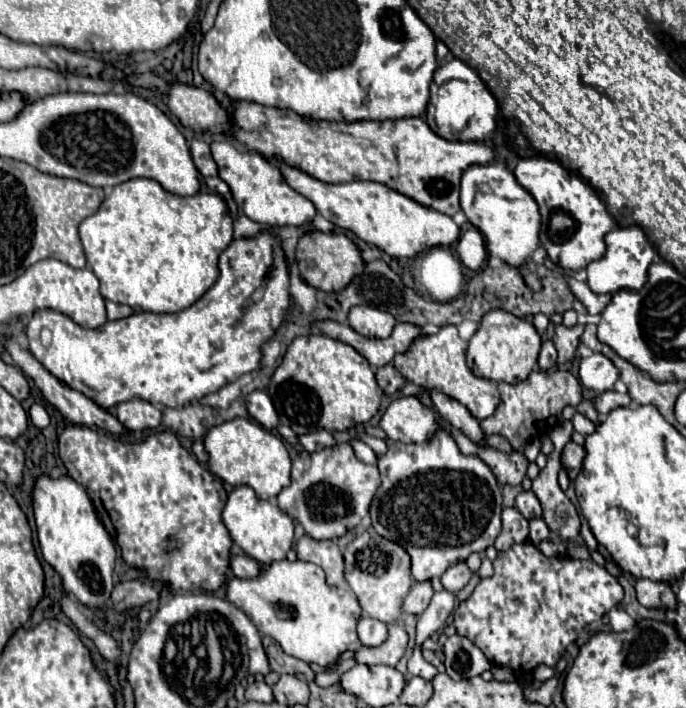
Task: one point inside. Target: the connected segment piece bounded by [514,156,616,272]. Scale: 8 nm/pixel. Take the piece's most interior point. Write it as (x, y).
(574, 220)

